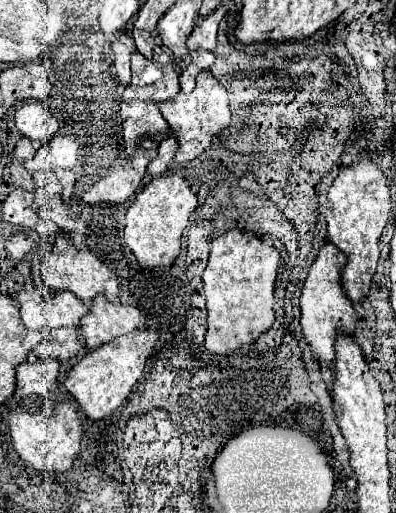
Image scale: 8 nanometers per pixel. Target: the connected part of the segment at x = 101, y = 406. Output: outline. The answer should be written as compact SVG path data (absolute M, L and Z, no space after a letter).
M134 330L126 336L118 336L102 344L100 348L80 358L78 364L74 364L74 368L64 380L64 386L76 398L76 402L80 404L80 408L90 420L108 418L116 408L122 406L122 402L132 392L132 386L142 376L146 358L150 356L156 340L158 340L158 332L154 330Z

